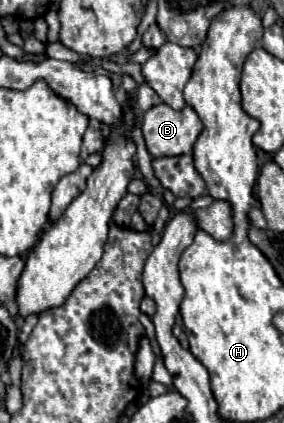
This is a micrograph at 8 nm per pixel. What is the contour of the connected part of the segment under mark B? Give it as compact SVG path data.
M158 104L142 118L146 148L154 158L192 154L192 146L200 132L202 122L190 106L172 110L168 104Z

